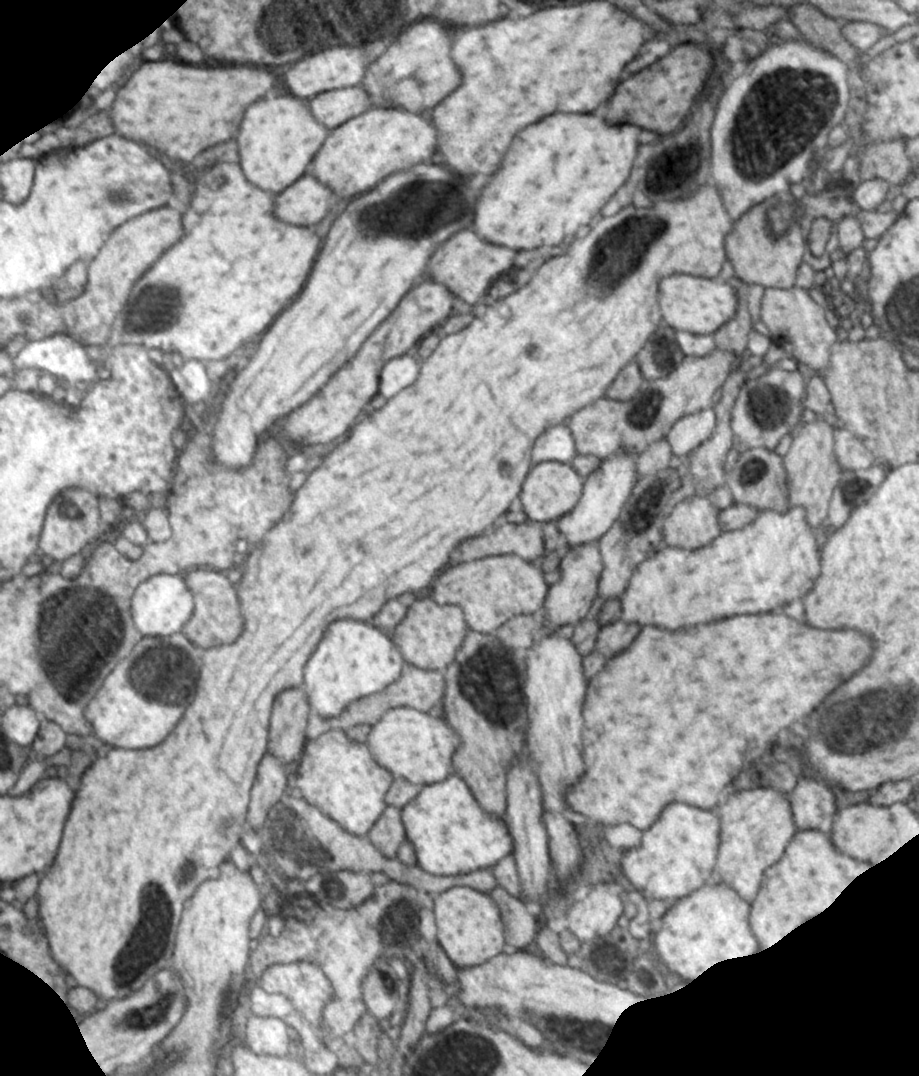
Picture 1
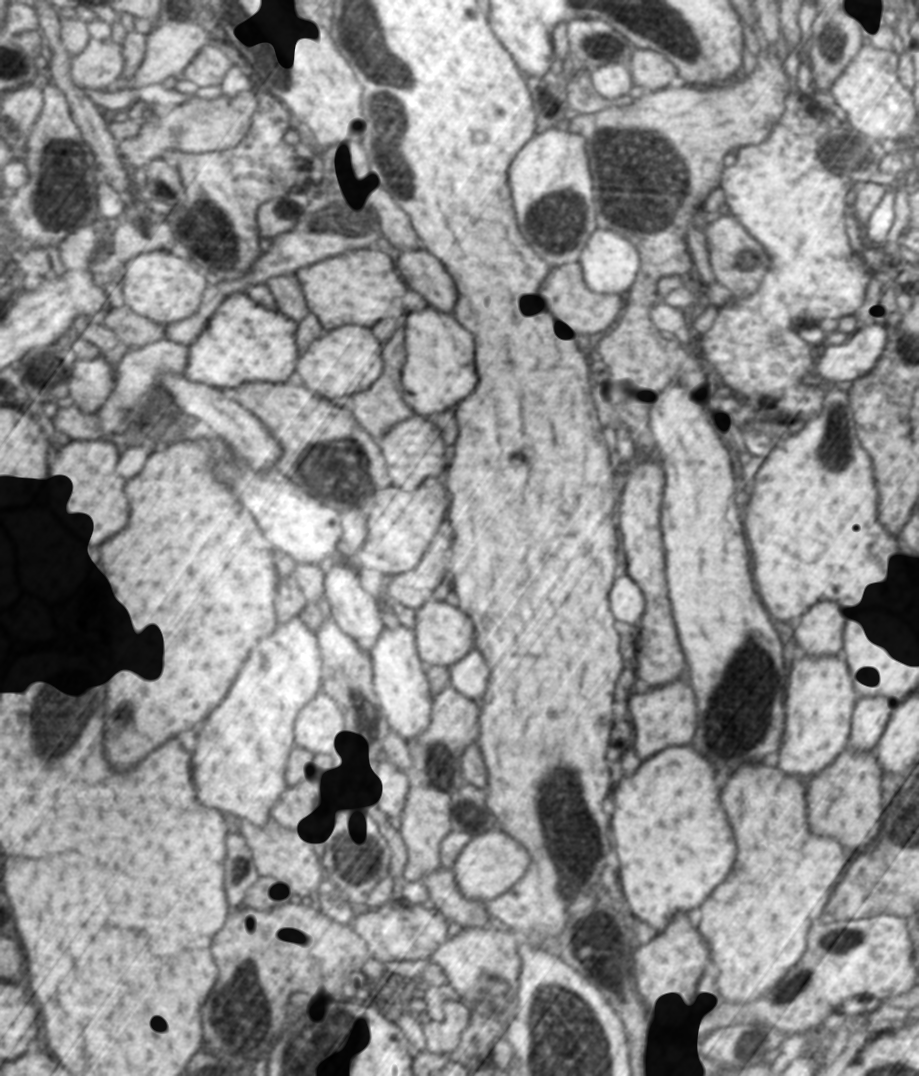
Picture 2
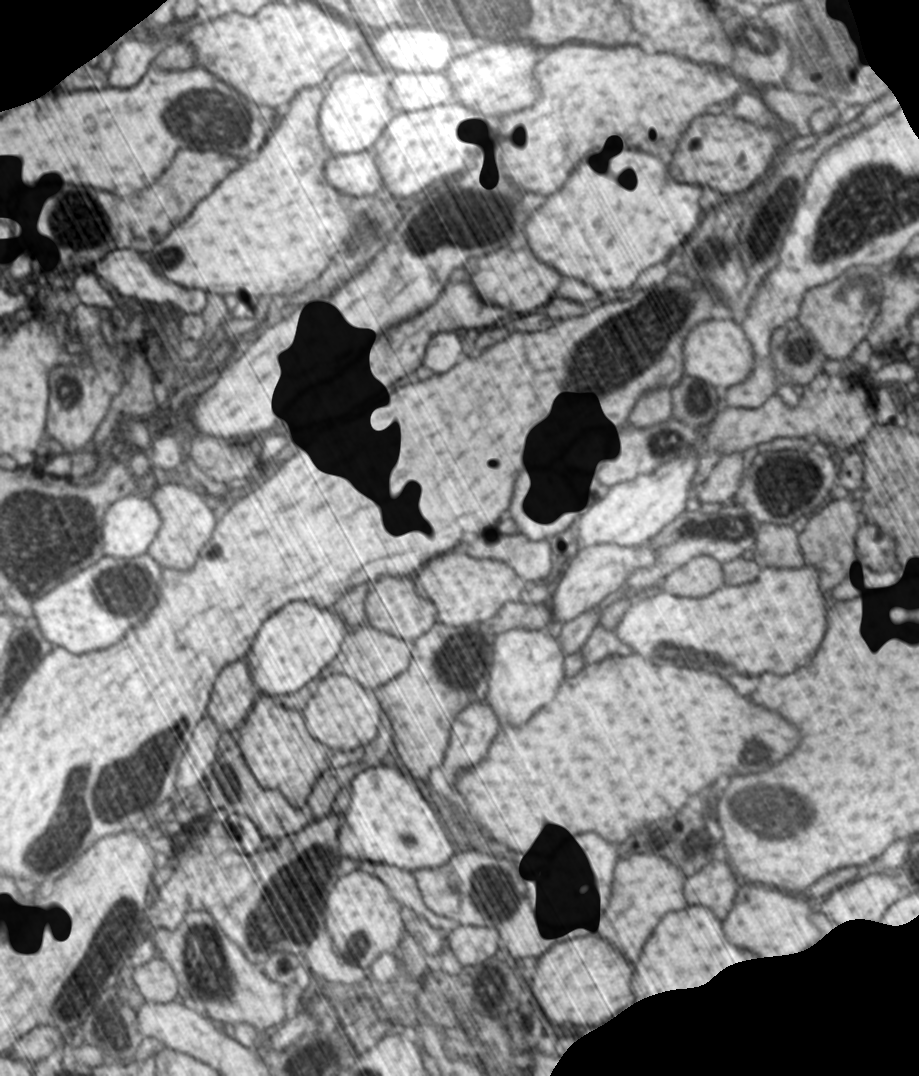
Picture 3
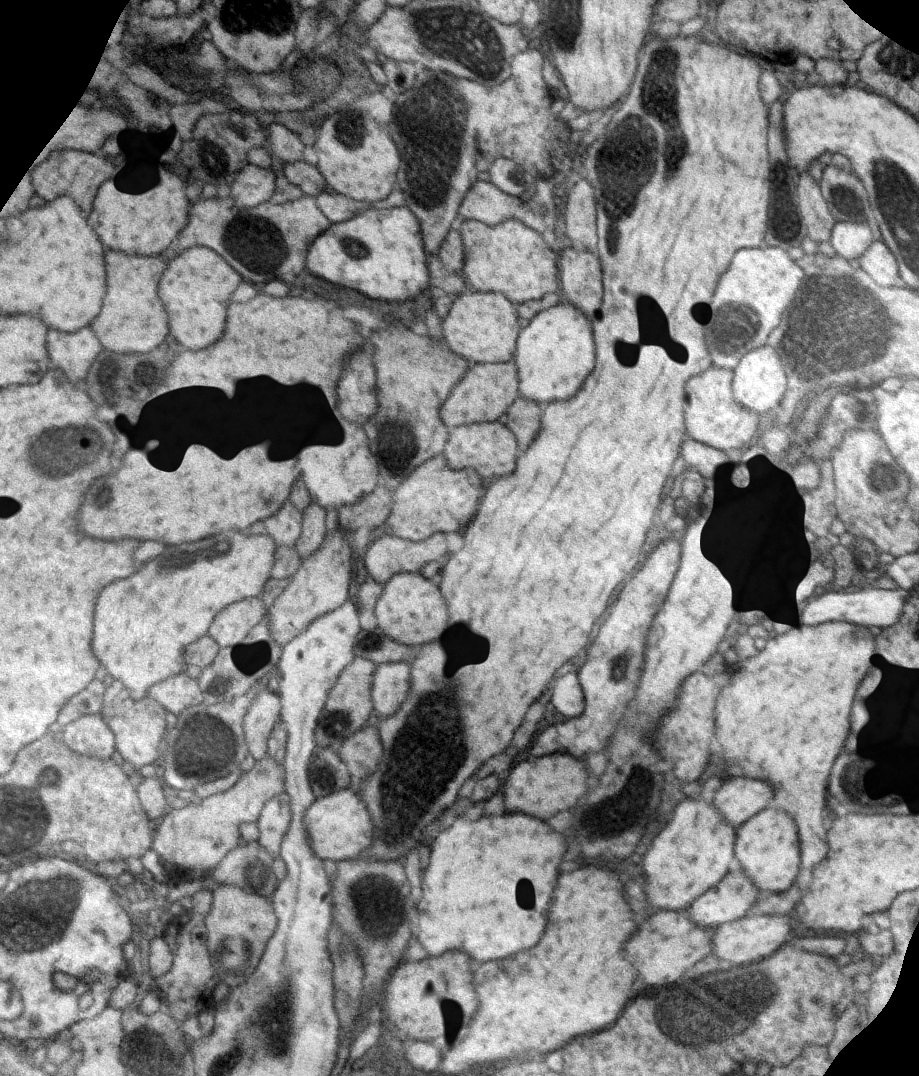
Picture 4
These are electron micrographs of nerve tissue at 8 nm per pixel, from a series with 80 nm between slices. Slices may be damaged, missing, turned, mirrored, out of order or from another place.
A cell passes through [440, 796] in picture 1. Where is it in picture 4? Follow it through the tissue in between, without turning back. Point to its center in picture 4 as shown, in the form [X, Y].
[380, 253]

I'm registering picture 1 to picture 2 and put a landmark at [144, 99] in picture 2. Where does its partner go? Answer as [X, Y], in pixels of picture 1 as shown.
[336, 1064]

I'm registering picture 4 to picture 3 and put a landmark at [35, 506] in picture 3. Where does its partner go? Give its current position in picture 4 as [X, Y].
[844, 357]

